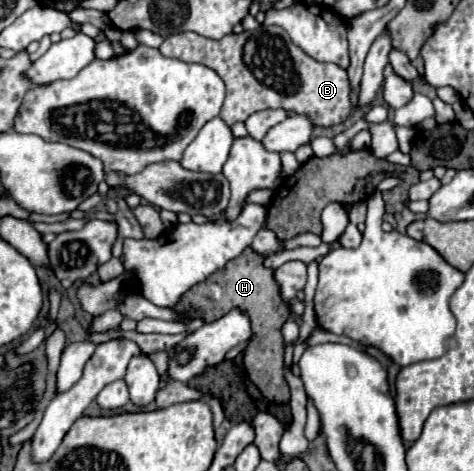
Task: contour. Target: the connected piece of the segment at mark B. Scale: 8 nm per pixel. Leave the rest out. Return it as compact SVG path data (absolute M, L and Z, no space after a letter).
M260 26L256 32L228 34L222 40L208 40L196 32L180 32L168 36L162 42L160 52L182 62L204 64L224 80L226 100L220 118L228 126L266 108L308 112L316 120L316 126L340 124L352 112L346 70L310 58L280 26Z

